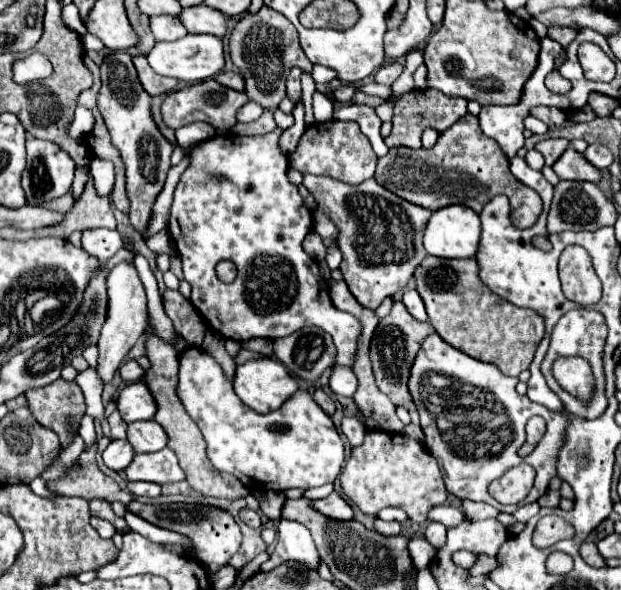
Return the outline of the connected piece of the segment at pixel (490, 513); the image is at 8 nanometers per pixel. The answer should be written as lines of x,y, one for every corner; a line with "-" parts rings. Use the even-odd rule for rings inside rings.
461,500
462,510
468,520
479,521
487,518
497,518
499,512
489,504
483,502
473,502
470,500

